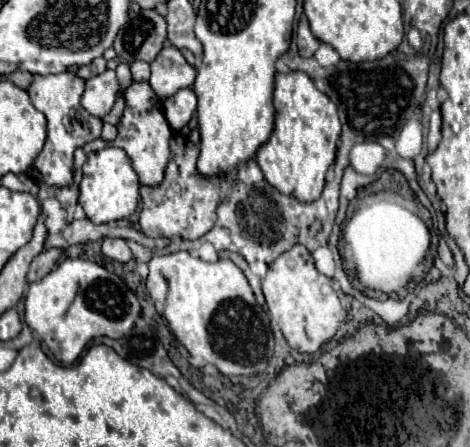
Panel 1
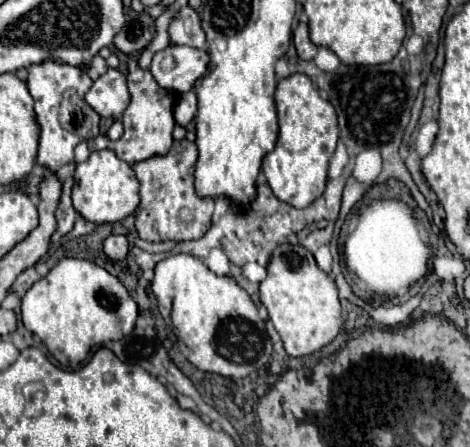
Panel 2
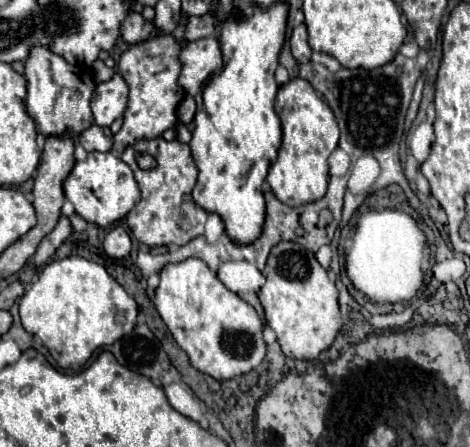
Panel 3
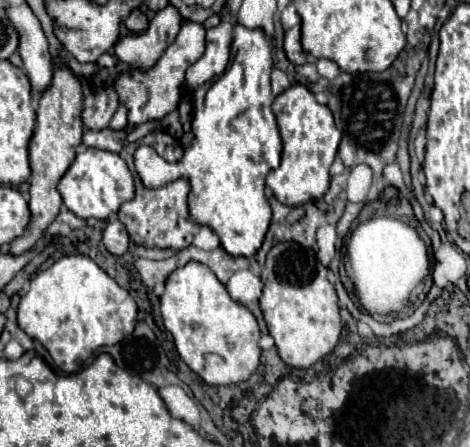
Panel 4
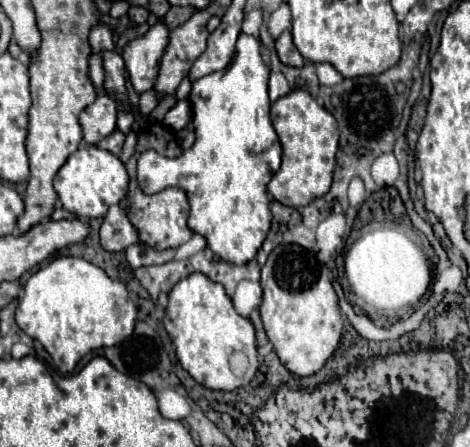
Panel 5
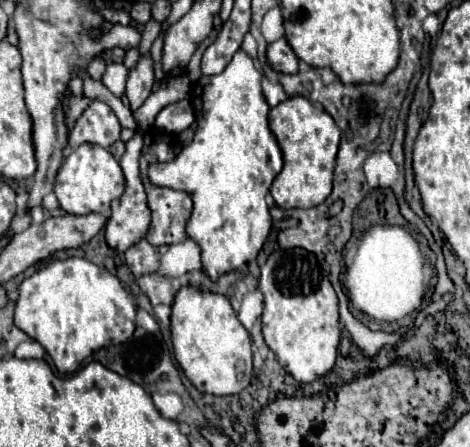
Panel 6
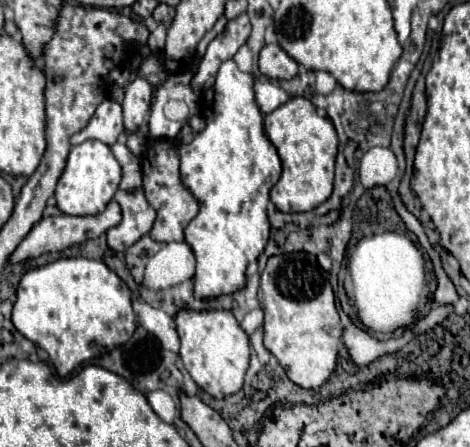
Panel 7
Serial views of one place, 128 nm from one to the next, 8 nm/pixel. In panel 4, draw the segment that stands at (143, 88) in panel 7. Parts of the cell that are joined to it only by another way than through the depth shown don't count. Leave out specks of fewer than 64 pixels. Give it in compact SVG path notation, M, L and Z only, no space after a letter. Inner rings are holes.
M172 4L166 6L164 10L156 12L154 20L144 32L130 34L116 42L116 58L142 72L144 68L152 68L152 64L156 64L156 60L160 60L164 54L164 48L172 44L176 32L180 32L180 22L182 18L178 10Z

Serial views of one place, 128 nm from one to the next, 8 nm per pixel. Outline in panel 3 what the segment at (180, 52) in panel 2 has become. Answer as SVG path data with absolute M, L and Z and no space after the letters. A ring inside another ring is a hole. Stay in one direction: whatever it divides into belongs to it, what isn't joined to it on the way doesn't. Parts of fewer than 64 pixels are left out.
M204 38L204 40L190 42L182 50L180 60L182 60L182 74L180 74L178 82L192 96L224 64L222 56L220 56L218 38Z

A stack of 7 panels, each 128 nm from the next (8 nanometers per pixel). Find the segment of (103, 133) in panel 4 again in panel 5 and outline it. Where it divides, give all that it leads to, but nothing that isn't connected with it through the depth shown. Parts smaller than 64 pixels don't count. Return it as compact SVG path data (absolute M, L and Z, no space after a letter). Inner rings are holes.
M116 130L116 132L112 132L112 136L104 138L98 146L102 146L102 148L108 150L108 152L112 152L114 156L118 156L120 150L122 150L122 144L124 144L124 134L122 134L120 130Z

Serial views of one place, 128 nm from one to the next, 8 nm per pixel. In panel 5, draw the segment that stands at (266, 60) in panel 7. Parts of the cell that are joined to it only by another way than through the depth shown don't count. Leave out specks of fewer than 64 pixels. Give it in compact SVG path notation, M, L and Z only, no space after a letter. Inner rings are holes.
M286 30L278 40L276 40L276 52L278 52L278 58L282 64L286 66L296 66L300 68L304 64L304 58L300 56L300 52L296 50L294 42L292 42L292 36L290 36L290 30Z

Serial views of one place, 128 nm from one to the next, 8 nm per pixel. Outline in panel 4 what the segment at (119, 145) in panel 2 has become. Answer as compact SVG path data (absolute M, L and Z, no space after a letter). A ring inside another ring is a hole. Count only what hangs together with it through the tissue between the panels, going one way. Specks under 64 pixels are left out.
M188 20L182 24L174 44L170 44L166 48L166 52L162 54L162 58L156 62L154 68L150 68L148 72L132 70L132 74L120 74L120 78L114 80L114 88L120 96L120 100L128 108L130 124L138 126L148 120L160 120L178 106L180 92L184 88L184 72L190 64L194 64L204 54L204 36L206 36L204 24Z

